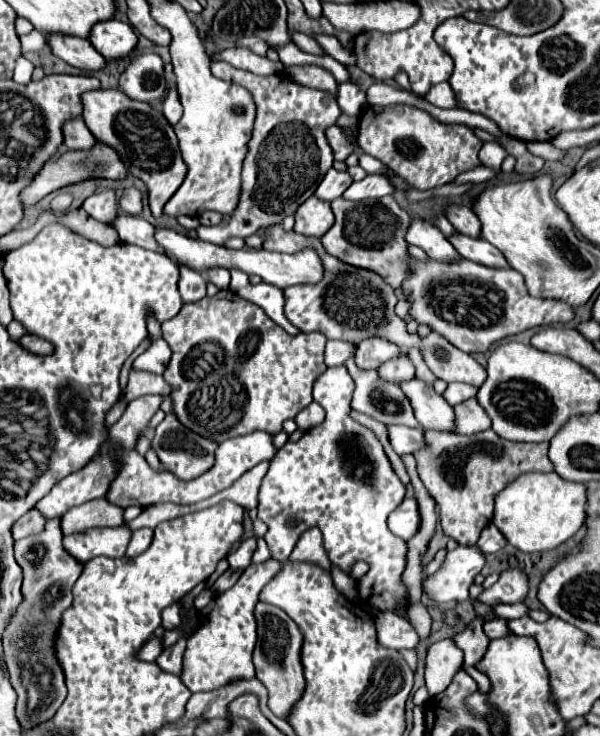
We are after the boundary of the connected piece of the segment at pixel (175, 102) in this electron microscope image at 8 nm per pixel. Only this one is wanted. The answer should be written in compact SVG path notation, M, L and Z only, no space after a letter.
M171 88L171 92L169 92L169 96L167 96L161 112L163 112L163 116L167 116L167 120L169 120L171 126L175 126L181 120L181 102L179 102L179 96L177 96L175 88Z

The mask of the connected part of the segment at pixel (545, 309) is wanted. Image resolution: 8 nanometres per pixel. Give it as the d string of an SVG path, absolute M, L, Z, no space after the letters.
M409 256L409 276L401 282L405 300L411 304L409 314L417 324L427 324L455 348L473 354L487 352L491 344L519 334L523 330L573 320L573 308L563 300L529 296L521 274L511 268L485 268L471 260L425 262Z

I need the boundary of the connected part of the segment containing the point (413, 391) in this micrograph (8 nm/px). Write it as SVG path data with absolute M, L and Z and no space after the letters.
M411 378L399 386L409 398L417 422L425 430L453 430L453 408L445 404L445 398L439 396L433 386L419 378Z

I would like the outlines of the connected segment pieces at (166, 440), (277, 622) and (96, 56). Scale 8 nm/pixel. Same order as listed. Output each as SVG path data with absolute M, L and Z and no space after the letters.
M165 416L165 420L155 430L153 448L155 448L159 460L165 468L169 468L181 480L191 480L191 478L197 478L201 474L205 474L213 466L217 444L209 438L203 438L203 436L191 432L175 416Z
M257 602L255 620L257 620L257 646L255 646L255 652L253 652L253 664L255 664L255 670L257 670L257 678L269 690L269 708L271 708L271 712L279 718L285 718L287 712L291 710L291 704L295 704L303 694L303 672L301 672L303 632L281 608L271 606L267 602Z
M45 34L47 46L51 54L59 56L67 64L83 70L99 70L105 66L105 58L89 44L89 40L73 38L73 36L59 36L59 34Z

